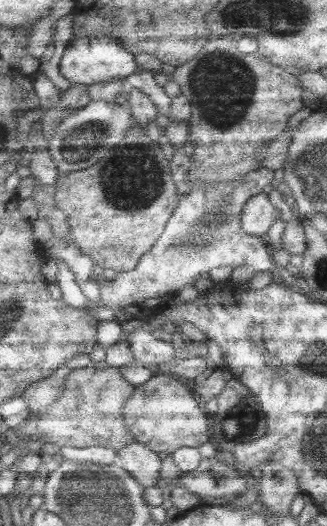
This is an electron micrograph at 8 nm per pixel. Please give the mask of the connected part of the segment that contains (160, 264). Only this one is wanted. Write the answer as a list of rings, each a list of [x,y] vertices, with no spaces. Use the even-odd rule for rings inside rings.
[[[176,149],[172,173],[180,191],[180,207],[176,209],[160,241],[154,245],[152,253],[142,257],[140,265],[136,265],[136,269],[130,273],[120,273],[114,281],[104,281],[102,301],[98,307],[96,303],[88,303],[86,309],[98,321],[154,321],[156,315],[164,313],[172,305],[182,287],[192,285],[200,275],[208,277],[212,271],[222,267],[250,265],[254,271],[272,271],[278,275],[278,279],[286,275],[272,259],[270,245],[264,245],[262,237],[248,235],[244,229],[244,209],[252,197],[258,197],[274,181],[274,169],[262,167],[248,177],[228,183],[192,185],[188,183],[192,165],[194,157],[190,149]]]

